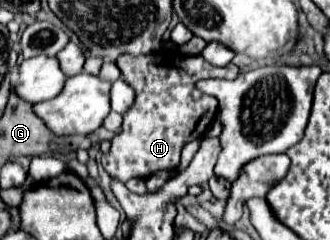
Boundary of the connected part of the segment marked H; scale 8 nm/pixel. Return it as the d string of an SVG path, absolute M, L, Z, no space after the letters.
M172 49L138 57L122 55L116 63L122 71L122 79L134 87L136 101L134 109L126 113L120 133L114 135L110 153L102 155L102 167L110 177L122 183L134 177L148 179L160 169L174 169L180 163L182 147L192 141L196 133L206 133L202 125L210 126L218 108L218 100L200 93L194 83L200 77L234 79L238 75L238 67L234 63L226 67L214 67L200 55L188 57Z

